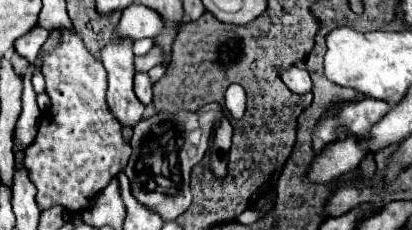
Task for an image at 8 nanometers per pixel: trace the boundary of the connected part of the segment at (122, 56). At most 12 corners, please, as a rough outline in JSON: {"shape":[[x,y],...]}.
{"shape":[[113,37],[101,51],[109,109],[119,123],[139,123],[133,91],[133,39]]}

